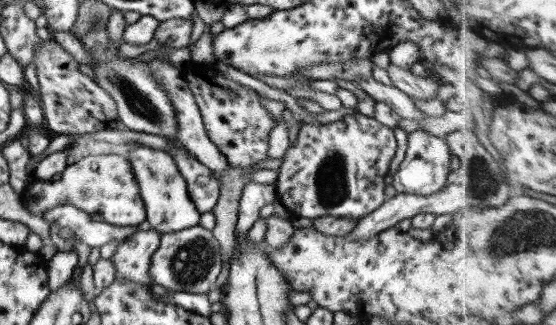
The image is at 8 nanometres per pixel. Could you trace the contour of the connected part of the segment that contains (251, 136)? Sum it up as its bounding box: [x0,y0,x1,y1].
[183,62,277,177]

